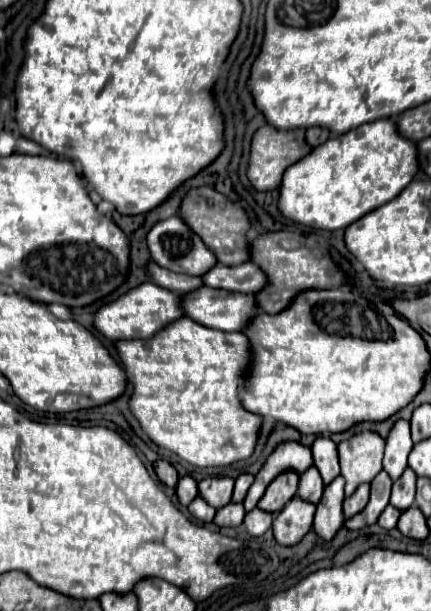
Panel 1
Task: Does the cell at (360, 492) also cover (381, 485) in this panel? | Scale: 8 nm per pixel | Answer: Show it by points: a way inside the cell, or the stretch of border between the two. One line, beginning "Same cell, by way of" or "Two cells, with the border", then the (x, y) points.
Two cells, with the border (346, 520), (353, 517), (353, 515), (359, 514), (367, 506), (370, 495), (370, 483)

